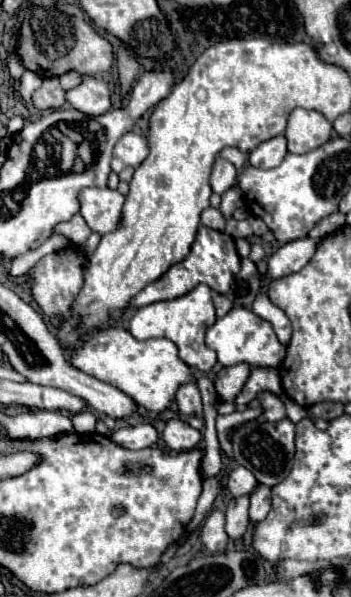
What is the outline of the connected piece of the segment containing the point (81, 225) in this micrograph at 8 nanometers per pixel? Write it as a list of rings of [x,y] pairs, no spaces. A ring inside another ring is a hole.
[[[75,215],[71,221],[61,223],[61,225],[55,229],[55,233],[63,233],[63,235],[67,235],[73,243],[81,245],[81,243],[89,237],[89,233],[93,233],[93,231],[89,231],[89,225],[85,223],[85,219],[83,219],[81,215]]]

